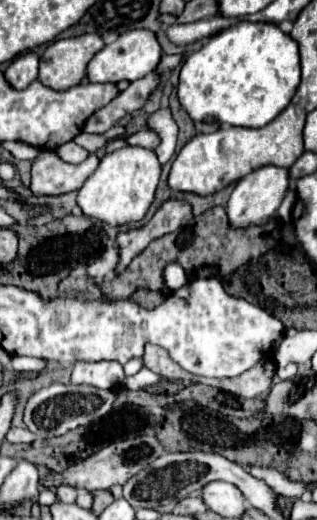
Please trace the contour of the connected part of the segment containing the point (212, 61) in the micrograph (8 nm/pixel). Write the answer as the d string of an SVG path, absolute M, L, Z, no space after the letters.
M238 22L228 30L208 38L198 52L192 52L182 70L178 84L178 100L192 120L216 120L220 124L262 128L272 122L292 100L300 84L300 52L290 34L282 32L272 22Z

